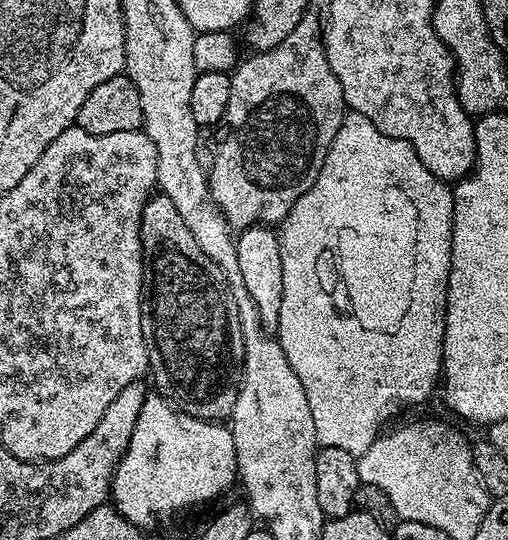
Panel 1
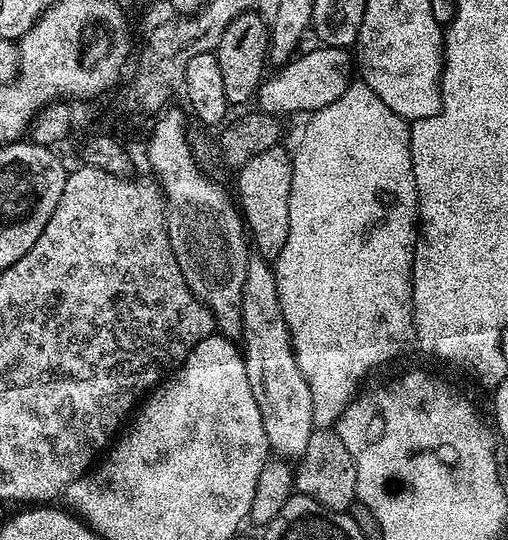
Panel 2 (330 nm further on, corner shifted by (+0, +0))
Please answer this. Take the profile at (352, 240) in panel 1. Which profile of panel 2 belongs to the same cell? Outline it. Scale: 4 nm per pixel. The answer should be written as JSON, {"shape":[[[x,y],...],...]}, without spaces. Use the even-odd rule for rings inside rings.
{"shape":[[[353,82],[338,98],[338,102],[330,102],[330,106],[322,106],[322,110],[311,113],[307,117],[308,125],[300,136],[300,145],[292,152],[292,181],[290,182],[290,234],[286,238],[286,246],[282,246],[282,254],[274,261],[276,285],[278,286],[278,302],[282,306],[282,314],[286,318],[286,326],[292,335],[292,349],[296,355],[298,368],[306,378],[306,386],[310,386],[310,398],[314,398],[314,425],[317,429],[328,430],[346,410],[346,406],[357,395],[361,387],[360,379],[371,368],[387,362],[391,356],[404,352],[416,338],[416,324],[412,321],[412,267],[418,239],[418,205],[416,203],[416,179],[410,154],[410,124],[403,120],[370,86],[363,82]]]}

